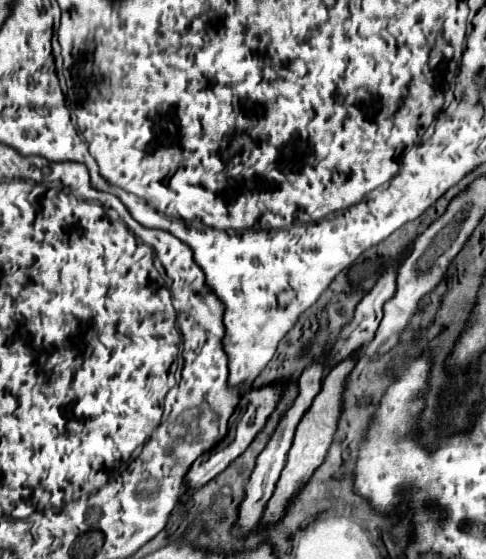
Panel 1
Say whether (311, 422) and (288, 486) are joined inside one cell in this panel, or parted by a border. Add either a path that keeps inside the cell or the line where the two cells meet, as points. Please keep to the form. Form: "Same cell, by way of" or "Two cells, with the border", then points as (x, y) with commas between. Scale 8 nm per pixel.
Same cell, by way of (309, 449)

